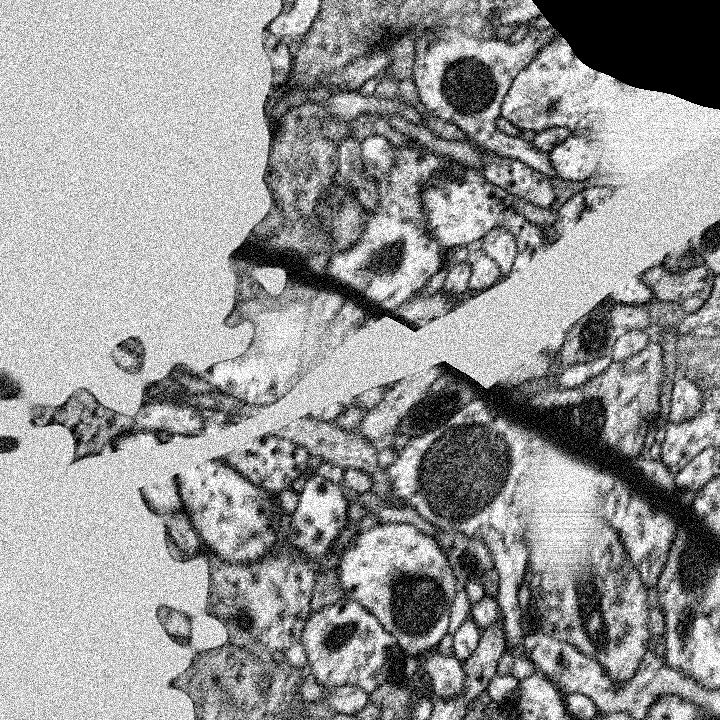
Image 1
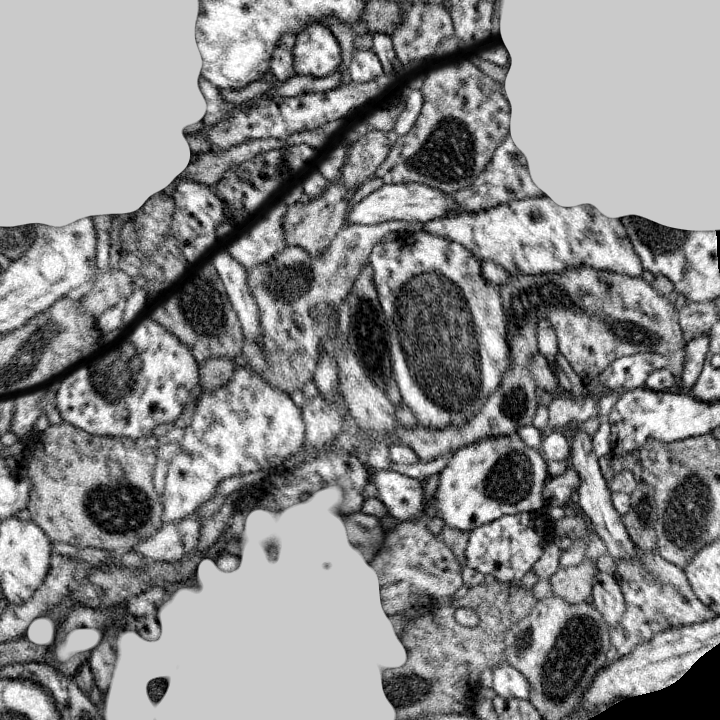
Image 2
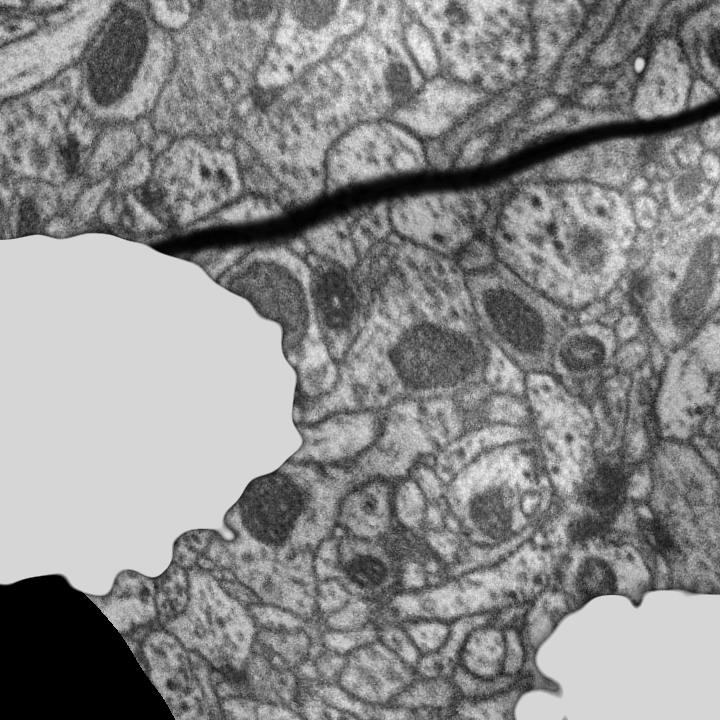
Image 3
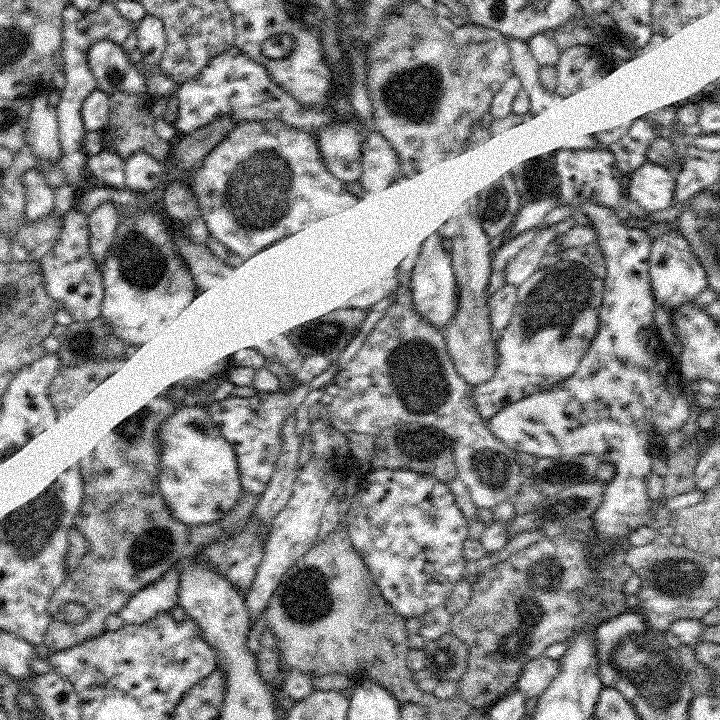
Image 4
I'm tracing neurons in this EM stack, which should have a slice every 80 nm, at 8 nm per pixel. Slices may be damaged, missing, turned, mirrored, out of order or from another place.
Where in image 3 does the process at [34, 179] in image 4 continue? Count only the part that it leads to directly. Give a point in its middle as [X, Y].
[138, 168]

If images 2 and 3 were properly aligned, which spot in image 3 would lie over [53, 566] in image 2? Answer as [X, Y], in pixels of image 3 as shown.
[628, 83]

